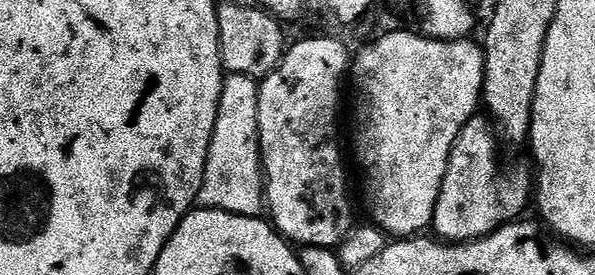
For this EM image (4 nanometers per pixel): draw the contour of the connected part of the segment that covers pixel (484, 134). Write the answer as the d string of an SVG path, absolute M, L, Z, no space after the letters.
M474 117L470 120L454 141L446 177L442 181L442 189L438 193L438 201L432 218L431 230L435 238L453 245L471 243L473 239L484 239L505 223L519 220L523 216L520 214L530 207L534 199L534 179L529 172L527 175L524 171L500 171L500 159L496 156L497 132L487 118L484 118L485 120L480 118Z

